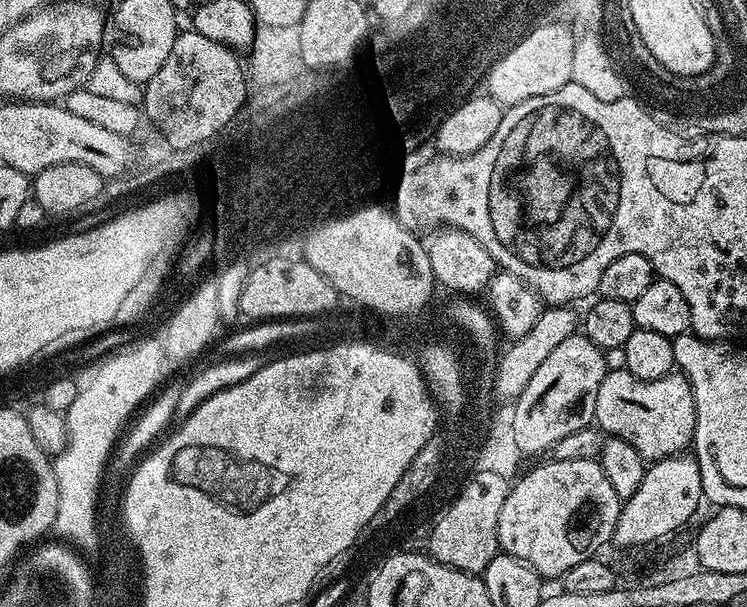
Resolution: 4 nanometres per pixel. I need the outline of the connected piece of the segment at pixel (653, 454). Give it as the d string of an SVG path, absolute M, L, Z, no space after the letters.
M626 370L608 371L602 378L602 386L598 386L595 423L608 436L630 442L646 462L681 455L696 433L692 384L679 370L653 380L639 380Z

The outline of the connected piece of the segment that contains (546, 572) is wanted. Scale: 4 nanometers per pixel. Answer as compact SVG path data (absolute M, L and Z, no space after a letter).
M549 459L547 463L530 469L509 487L506 502L502 502L502 514L498 514L498 542L501 553L524 560L542 578L563 578L570 566L593 559L599 553L596 551L611 541L622 501L614 486L610 486L610 478L606 478L599 459Z

